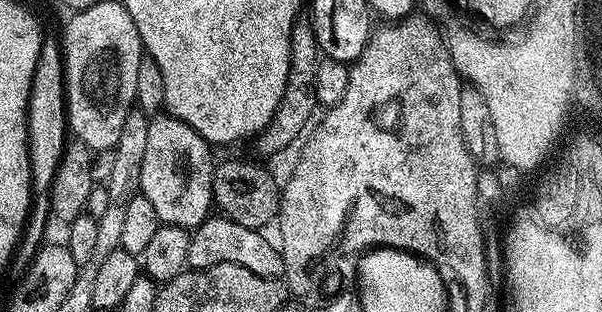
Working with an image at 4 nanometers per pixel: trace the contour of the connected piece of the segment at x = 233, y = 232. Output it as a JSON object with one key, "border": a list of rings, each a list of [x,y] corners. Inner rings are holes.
{"border":[[[220,214],[210,215],[198,228],[189,232],[187,246],[187,265],[190,269],[210,268],[223,262],[231,262],[235,266],[247,266],[251,274],[259,274],[259,278],[280,280],[285,275],[285,263],[278,245],[265,237],[264,231],[239,226],[239,222],[228,220]]]}

